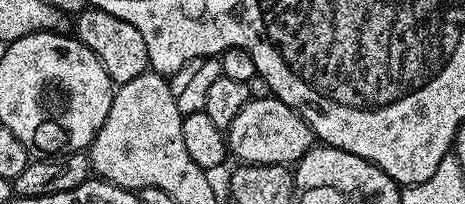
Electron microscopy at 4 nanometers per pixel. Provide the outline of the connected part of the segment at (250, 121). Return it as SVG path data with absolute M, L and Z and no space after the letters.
M270 94L262 95L245 102L237 118L225 129L230 155L245 164L294 165L316 143L315 131L285 102Z

